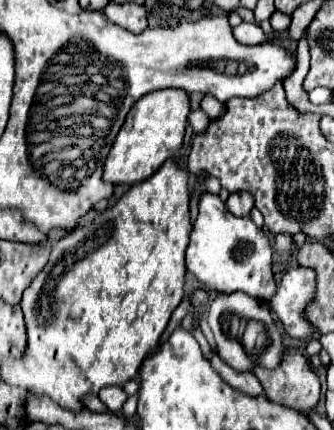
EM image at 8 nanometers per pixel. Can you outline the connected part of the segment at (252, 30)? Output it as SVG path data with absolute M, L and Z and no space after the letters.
M241 22L235 30L233 30L237 42L243 42L243 44L261 44L261 42L267 42L267 40L273 40L273 34L267 34L261 30L261 26L257 24L247 24L247 22Z

